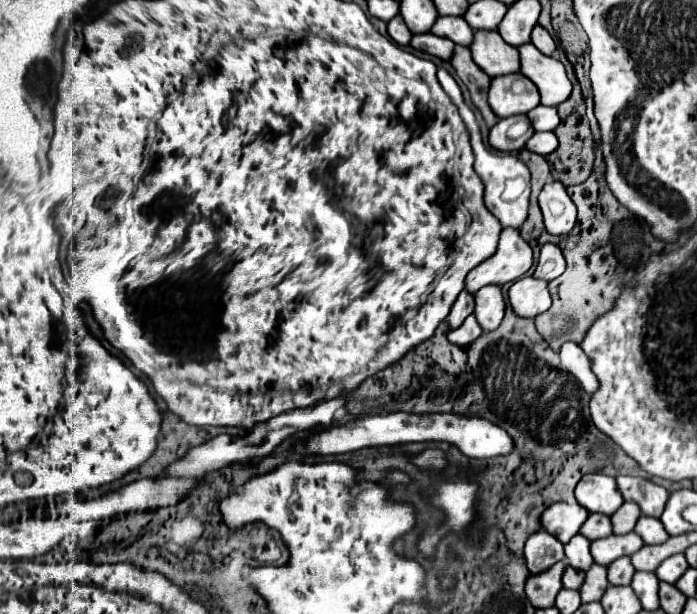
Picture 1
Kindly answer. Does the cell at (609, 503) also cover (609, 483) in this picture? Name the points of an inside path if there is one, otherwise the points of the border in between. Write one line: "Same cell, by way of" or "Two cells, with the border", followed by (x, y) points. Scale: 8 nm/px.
Same cell, by way of (608, 493)

